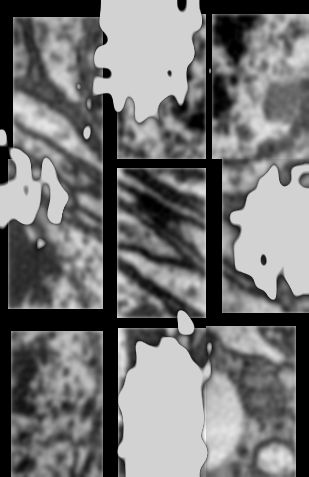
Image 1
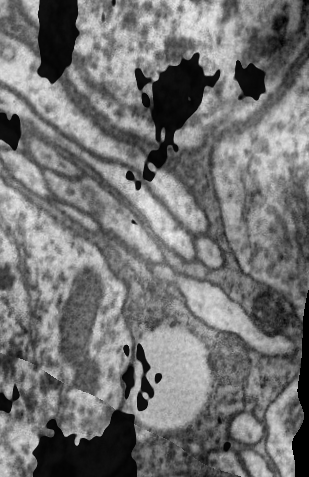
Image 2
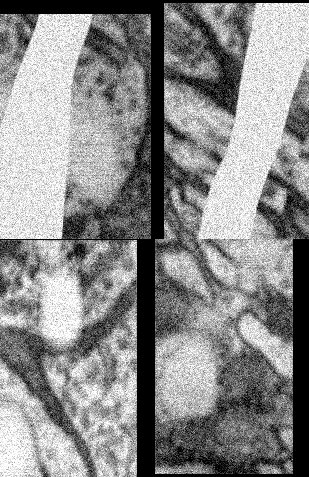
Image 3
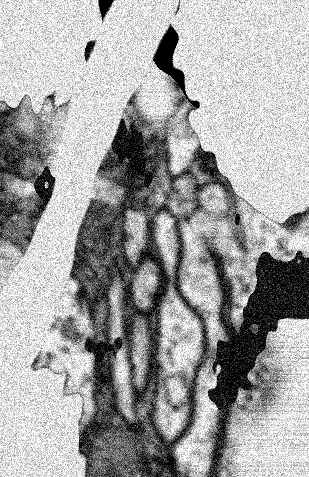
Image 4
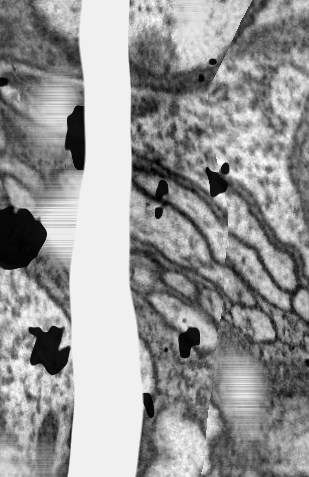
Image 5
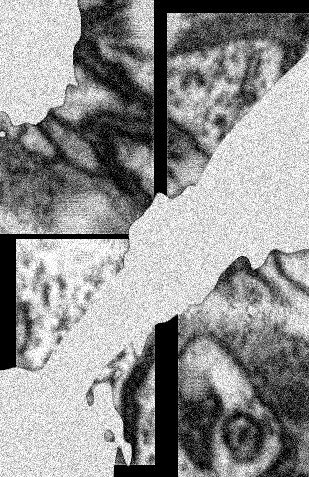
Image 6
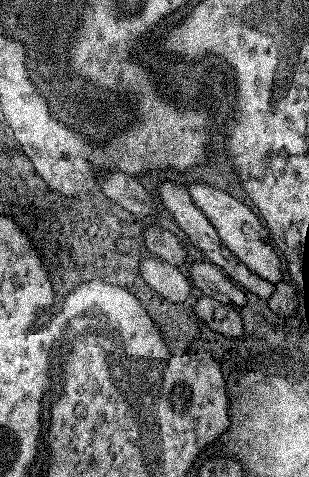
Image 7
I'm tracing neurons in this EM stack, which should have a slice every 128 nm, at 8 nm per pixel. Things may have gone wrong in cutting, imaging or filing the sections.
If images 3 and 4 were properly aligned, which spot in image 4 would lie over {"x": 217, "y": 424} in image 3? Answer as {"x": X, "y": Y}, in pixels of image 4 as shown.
{"x": 49, "y": 128}

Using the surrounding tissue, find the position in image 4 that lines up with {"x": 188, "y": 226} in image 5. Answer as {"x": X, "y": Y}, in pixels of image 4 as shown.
{"x": 197, "y": 332}

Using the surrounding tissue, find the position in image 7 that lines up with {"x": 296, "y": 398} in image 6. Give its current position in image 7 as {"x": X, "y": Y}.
{"x": 233, "y": 362}

